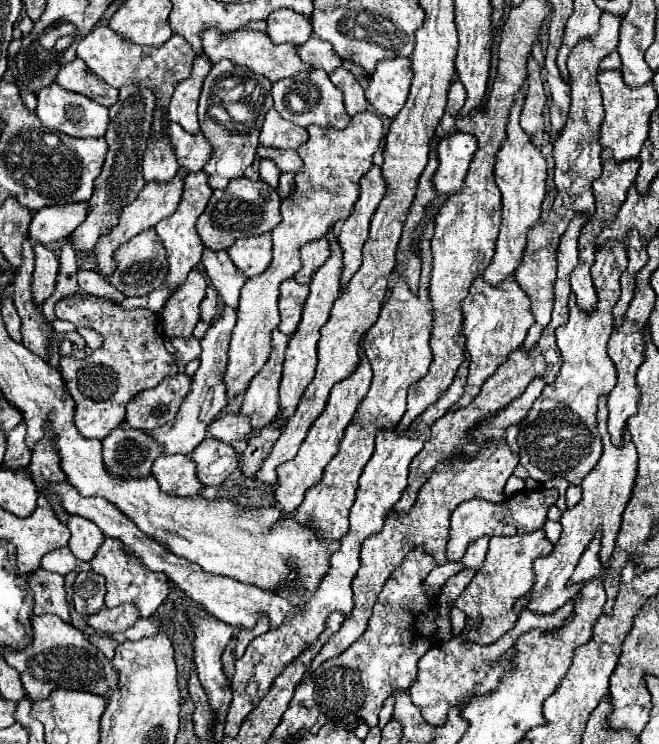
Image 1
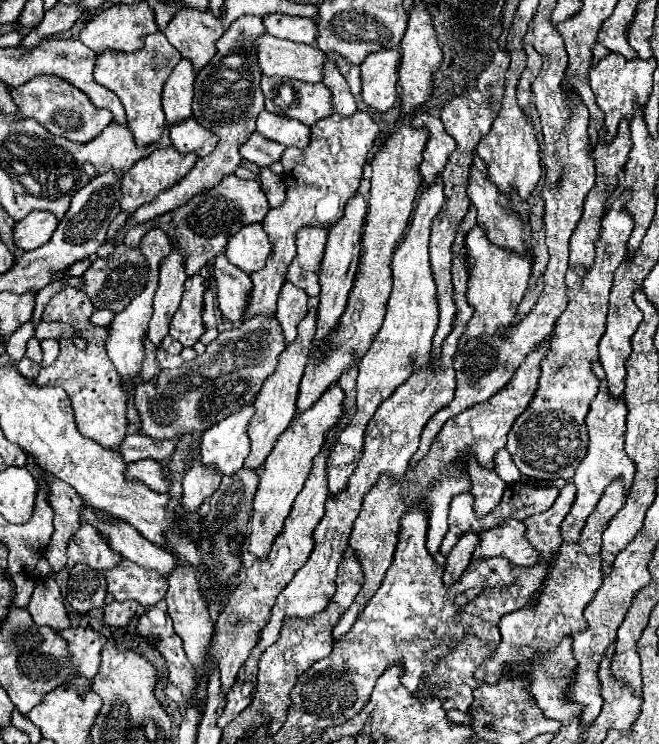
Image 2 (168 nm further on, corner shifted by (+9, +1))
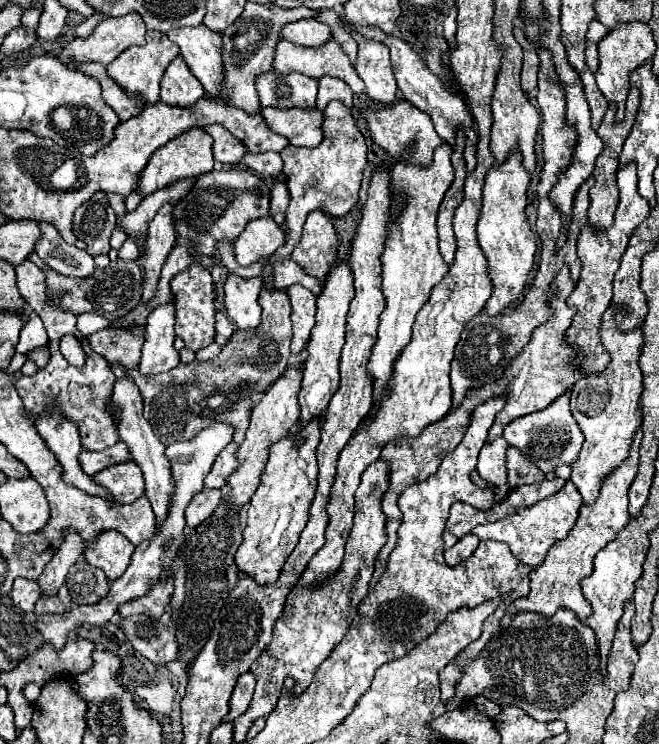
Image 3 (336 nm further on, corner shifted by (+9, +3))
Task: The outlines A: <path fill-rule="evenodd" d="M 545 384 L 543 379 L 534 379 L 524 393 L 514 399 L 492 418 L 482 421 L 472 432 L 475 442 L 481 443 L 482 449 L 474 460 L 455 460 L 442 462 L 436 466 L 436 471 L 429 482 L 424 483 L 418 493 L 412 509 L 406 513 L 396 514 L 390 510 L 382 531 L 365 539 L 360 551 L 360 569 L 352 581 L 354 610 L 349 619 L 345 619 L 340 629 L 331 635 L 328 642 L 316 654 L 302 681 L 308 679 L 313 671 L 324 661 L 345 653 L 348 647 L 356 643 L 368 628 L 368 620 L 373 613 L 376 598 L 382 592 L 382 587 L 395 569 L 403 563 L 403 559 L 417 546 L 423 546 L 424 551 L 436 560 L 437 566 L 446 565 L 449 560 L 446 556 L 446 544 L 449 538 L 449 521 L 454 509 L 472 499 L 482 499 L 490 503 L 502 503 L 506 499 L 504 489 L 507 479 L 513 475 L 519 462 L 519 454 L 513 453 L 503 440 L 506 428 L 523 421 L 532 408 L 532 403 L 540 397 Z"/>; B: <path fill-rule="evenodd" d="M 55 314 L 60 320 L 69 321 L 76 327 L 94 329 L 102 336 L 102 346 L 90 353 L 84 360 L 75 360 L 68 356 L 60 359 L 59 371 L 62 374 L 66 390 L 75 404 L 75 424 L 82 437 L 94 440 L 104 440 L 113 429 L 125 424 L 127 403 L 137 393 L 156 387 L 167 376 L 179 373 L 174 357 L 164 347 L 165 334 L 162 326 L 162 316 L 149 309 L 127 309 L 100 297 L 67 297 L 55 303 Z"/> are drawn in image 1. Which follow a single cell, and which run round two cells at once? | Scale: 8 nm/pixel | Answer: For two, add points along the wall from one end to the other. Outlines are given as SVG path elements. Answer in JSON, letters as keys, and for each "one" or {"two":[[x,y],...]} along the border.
{"A":"one","B":"one"}

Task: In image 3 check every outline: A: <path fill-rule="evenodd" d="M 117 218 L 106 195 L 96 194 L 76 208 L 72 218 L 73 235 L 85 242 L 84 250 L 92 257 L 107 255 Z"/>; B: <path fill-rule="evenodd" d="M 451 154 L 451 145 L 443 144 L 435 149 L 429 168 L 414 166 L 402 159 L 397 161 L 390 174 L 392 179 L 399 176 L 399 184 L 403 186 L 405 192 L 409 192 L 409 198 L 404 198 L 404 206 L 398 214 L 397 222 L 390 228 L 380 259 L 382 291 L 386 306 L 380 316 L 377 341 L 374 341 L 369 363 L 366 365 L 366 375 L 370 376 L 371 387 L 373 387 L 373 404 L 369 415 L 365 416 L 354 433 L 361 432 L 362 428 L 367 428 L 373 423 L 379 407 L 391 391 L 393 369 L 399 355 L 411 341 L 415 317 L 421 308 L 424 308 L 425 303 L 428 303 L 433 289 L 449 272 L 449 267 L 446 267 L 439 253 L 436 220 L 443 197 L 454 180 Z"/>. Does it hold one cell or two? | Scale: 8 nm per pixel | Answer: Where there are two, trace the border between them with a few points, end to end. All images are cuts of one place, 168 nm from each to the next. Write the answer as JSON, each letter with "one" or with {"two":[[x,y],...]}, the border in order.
{"A":"one","B":"one"}

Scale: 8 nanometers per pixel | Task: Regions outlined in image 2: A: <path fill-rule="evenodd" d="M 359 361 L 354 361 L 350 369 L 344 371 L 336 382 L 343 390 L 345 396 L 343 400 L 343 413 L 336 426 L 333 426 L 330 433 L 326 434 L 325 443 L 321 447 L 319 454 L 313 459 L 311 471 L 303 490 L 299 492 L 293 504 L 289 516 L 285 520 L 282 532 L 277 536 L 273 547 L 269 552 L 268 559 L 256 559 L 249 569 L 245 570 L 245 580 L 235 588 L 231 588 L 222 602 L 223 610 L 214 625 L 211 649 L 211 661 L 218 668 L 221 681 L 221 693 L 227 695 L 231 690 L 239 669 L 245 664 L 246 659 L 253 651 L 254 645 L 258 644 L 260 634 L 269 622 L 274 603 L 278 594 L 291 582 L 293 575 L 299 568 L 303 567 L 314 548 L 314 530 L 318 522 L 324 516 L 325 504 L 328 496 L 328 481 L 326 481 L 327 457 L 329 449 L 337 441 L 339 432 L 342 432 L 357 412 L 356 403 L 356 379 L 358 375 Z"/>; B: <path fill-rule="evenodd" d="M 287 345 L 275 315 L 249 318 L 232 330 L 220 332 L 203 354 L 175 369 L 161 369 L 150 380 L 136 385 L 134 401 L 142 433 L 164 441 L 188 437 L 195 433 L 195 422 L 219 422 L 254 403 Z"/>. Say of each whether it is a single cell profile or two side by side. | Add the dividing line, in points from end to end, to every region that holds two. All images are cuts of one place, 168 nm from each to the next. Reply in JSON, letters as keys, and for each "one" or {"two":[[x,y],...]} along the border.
{"A":"one","B":"one"}

